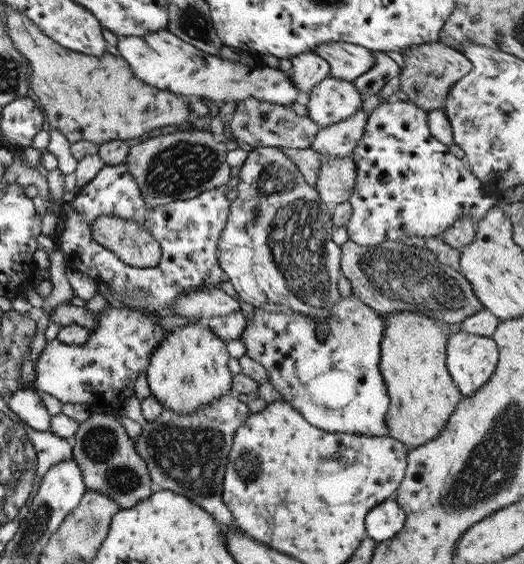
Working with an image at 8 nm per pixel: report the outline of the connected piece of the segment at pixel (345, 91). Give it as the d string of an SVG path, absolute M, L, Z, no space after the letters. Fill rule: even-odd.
M329 76L311 87L308 98L307 117L319 127L347 119L361 108L362 101L352 82Z

